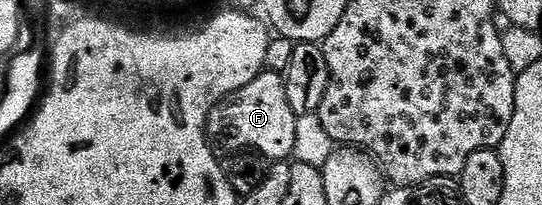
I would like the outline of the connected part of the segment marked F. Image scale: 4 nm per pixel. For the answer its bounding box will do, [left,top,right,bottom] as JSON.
[207,69,297,161]

